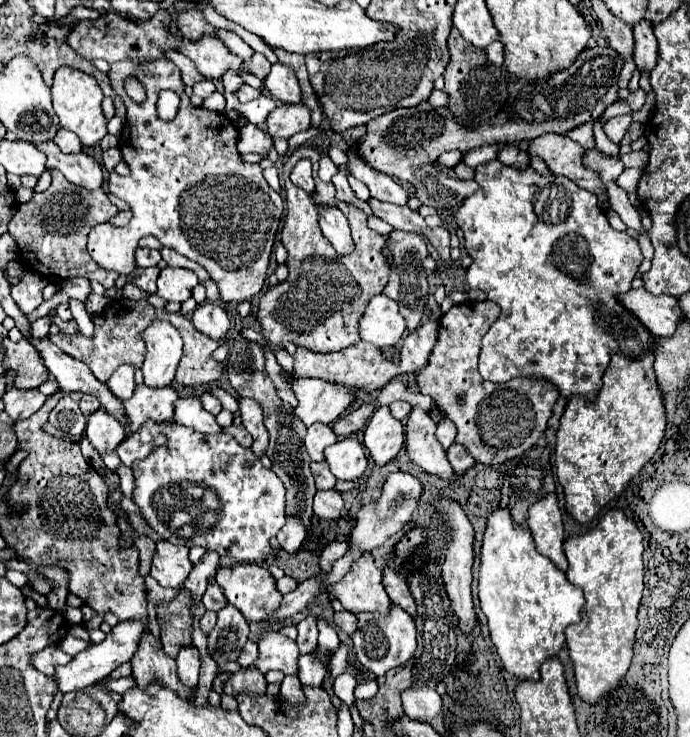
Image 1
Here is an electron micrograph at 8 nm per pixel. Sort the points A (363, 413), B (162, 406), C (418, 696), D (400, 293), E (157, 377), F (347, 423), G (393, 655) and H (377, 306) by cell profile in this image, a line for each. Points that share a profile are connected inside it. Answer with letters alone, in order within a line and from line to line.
A F
B
C
D
E
G
H

